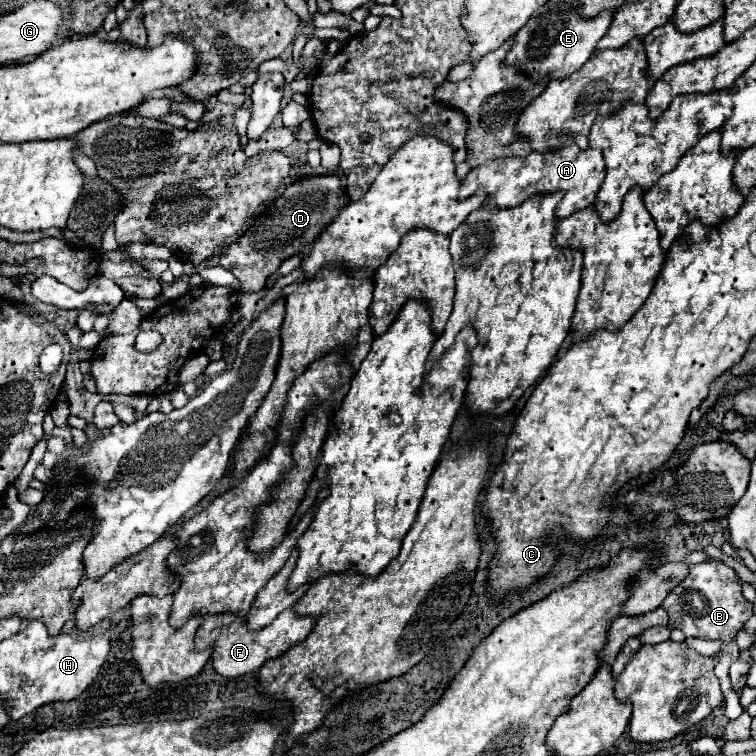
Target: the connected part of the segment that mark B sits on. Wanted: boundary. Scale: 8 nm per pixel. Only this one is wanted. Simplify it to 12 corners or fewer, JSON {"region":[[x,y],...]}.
{"region":[[722,561],[690,565],[664,599],[670,627],[722,639],[716,675],[725,715],[743,710],[728,669],[736,633],[754,615],[736,571]]}

